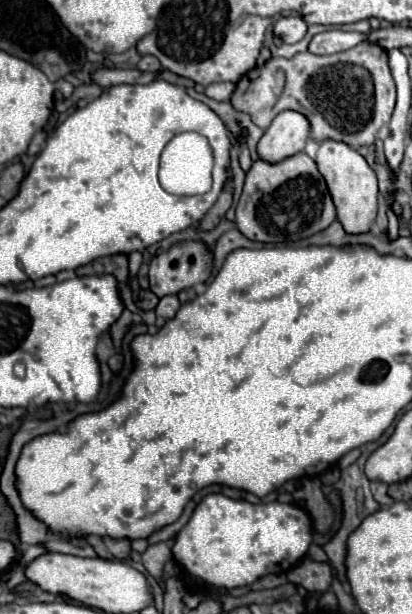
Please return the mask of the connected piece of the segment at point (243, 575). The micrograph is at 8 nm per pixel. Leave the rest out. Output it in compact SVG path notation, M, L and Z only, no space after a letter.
M211 493L197 505L189 523L179 531L173 543L173 557L179 565L185 567L187 571L185 581L189 587L197 587L199 581L201 585L213 585L213 587L225 587L225 589L245 587L257 581L259 577L263 577L265 573L285 573L299 559L303 559L303 555L307 553L313 541L311 525L313 521L309 513L297 505L279 503L279 501L253 505L249 501L237 501L221 493Z

